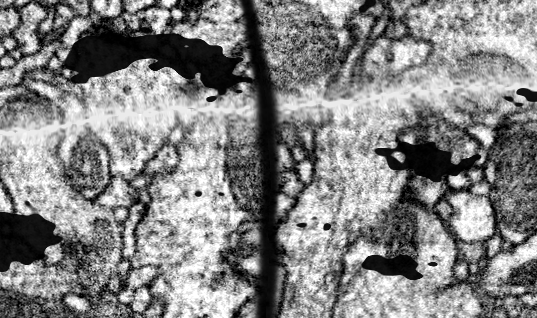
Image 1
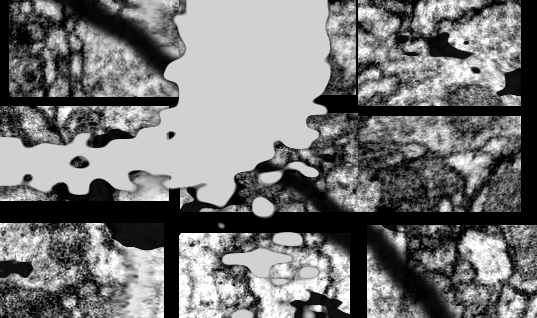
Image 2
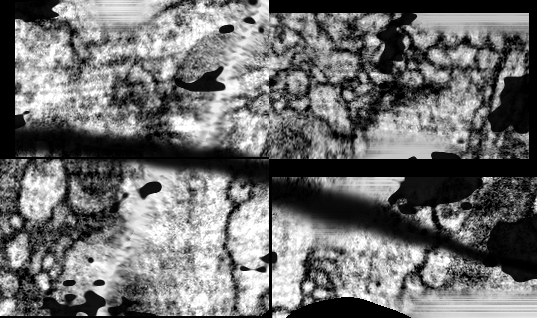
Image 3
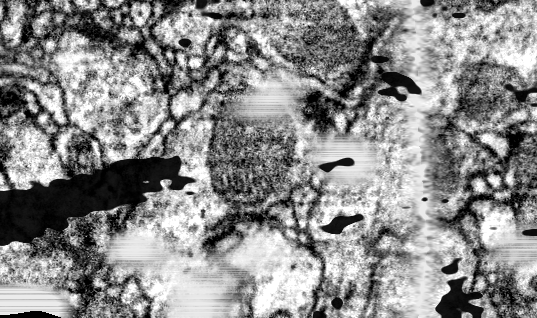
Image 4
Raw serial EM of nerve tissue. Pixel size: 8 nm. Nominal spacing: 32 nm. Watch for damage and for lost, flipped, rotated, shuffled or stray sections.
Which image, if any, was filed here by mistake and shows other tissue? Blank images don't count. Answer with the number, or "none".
none

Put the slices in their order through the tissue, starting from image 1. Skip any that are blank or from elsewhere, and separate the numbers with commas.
1, 4, 2, 3

